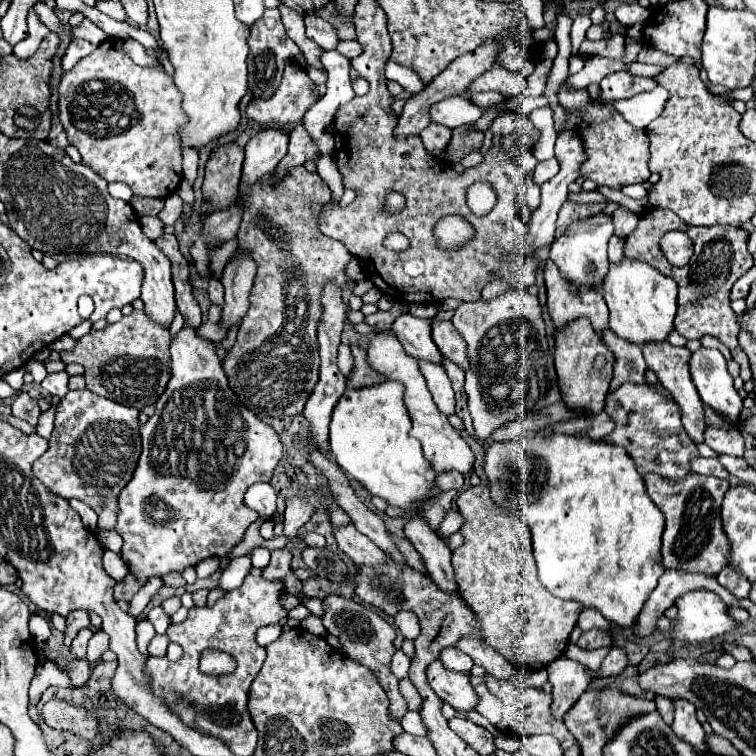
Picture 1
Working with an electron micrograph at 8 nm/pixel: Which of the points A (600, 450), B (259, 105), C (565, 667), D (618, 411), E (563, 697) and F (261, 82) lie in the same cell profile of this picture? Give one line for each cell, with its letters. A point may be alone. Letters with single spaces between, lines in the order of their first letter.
A
B
C E
D
F

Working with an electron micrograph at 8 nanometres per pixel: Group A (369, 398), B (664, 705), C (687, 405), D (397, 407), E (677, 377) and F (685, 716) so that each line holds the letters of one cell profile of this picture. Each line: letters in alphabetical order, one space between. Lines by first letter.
A D
B
C E
F

